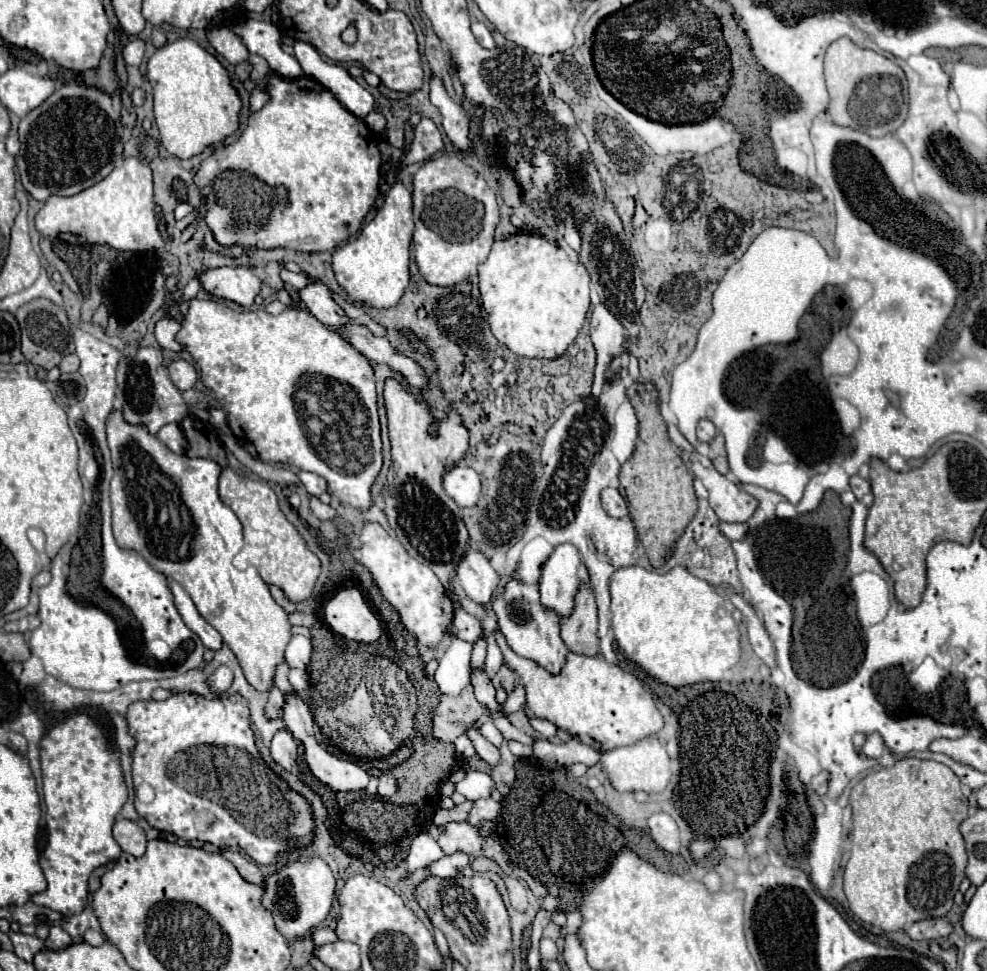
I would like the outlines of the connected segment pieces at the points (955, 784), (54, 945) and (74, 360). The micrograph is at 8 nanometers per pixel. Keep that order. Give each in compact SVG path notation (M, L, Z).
M904 758L904 760L896 762L892 768L884 768L884 770L872 772L864 780L860 780L852 788L852 792L850 792L850 806L852 806L852 824L854 824L854 830L852 830L850 860L848 860L846 868L844 868L844 894L846 894L846 900L850 904L852 914L858 920L862 920L862 922L880 928L882 932L896 932L896 930L904 930L908 924L918 922L918 920L946 916L950 912L952 904L954 904L954 894L958 892L958 886L960 886L960 882L964 878L964 870L966 870L966 848L964 848L964 838L962 838L958 826L968 816L968 800L962 794L958 776L948 766L938 764L934 760Z
M52 924L50 926L50 936L46 938L46 948L50 948L50 950L62 950L62 948L66 948L70 944L72 944L72 938L60 926Z
M68 354L68 356L62 358L62 362L60 362L58 368L60 368L60 372L76 372L78 366L80 366L78 356L76 354Z

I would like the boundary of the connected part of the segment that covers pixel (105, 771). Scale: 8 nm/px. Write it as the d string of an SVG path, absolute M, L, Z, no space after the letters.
M70 714L64 722L56 724L44 738L42 738L42 776L44 776L44 802L46 802L46 828L48 828L48 846L40 854L40 868L46 876L48 888L32 896L32 902L54 910L62 916L80 914L86 908L88 900L88 878L92 870L104 866L110 860L116 860L122 850L112 836L112 826L116 814L124 806L128 792L122 778L118 752L110 748L108 738L104 736L102 728L86 714Z

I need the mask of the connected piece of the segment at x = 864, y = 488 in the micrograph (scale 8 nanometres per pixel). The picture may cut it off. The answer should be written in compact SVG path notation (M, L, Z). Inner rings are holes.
M852 476L850 486L852 486L852 492L854 492L854 496L856 496L858 500L860 500L864 494L870 492L870 482L864 480L864 478L860 478L860 476Z

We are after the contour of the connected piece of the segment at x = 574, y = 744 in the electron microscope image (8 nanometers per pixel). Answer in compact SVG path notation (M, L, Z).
M572 738L564 744L552 744L548 740L536 740L534 744L534 756L548 768L564 766L568 768L574 762L582 762L586 766L596 766L600 752L592 746L586 746L578 742L578 738Z

